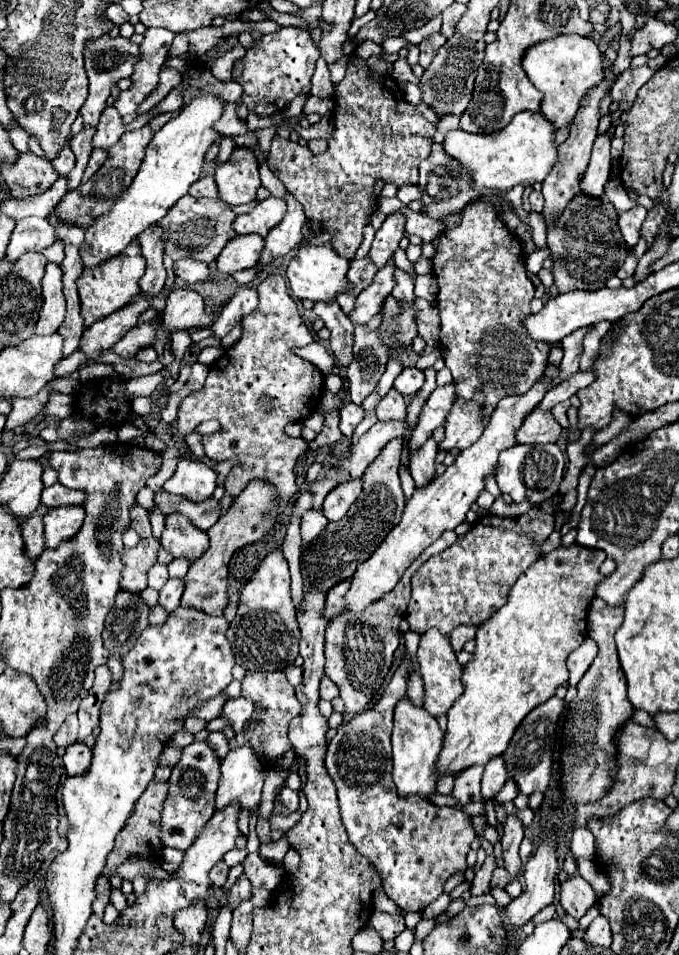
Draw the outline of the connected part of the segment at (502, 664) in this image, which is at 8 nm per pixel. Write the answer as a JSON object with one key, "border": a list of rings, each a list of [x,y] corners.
{"border":[[[572,544],[570,548],[560,546],[548,554],[542,554],[516,580],[504,608],[500,608],[492,620],[486,620],[486,624],[478,628],[476,650],[462,672],[464,692],[448,710],[444,748],[438,758],[438,778],[448,772],[456,776],[470,766],[484,766],[488,760],[500,756],[508,748],[508,742],[524,716],[538,704],[552,698],[554,690],[568,680],[566,658],[586,640],[586,614],[590,600],[594,598],[596,584],[604,580],[598,572],[604,560],[604,552],[594,548],[578,548],[578,544]]]}

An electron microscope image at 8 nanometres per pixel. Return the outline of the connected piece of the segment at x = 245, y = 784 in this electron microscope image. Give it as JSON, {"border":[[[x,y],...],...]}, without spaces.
{"border":[[[248,746],[230,750],[220,762],[216,810],[226,808],[232,802],[238,802],[240,810],[254,808],[260,802],[264,778],[266,770]]]}

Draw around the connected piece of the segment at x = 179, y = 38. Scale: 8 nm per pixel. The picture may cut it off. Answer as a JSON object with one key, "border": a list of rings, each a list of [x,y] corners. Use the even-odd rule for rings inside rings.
{"border":[[[186,32],[177,33],[170,47],[172,57],[181,56],[189,50],[189,42]]]}

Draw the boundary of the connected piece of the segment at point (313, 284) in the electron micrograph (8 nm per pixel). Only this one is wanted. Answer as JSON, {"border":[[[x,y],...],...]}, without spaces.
{"border":[[[330,244],[322,246],[300,246],[296,256],[290,260],[286,268],[286,278],[292,296],[298,300],[310,300],[310,302],[334,302],[338,292],[350,290],[350,282],[346,280],[346,272],[350,268],[350,262],[346,258],[340,258]]]}

